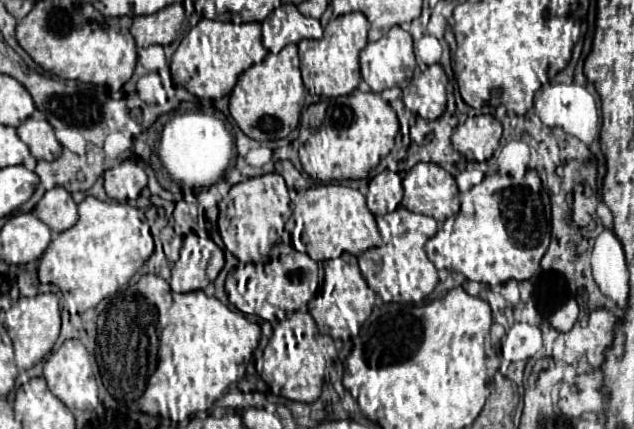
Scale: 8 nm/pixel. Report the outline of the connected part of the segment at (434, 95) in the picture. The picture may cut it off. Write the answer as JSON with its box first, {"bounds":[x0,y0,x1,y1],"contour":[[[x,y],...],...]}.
{"bounds":[403,65,448,119],"contour":[[[429,65],[403,89],[405,109],[423,119],[437,119],[443,109],[446,109],[448,83],[448,77],[441,65]]]}

